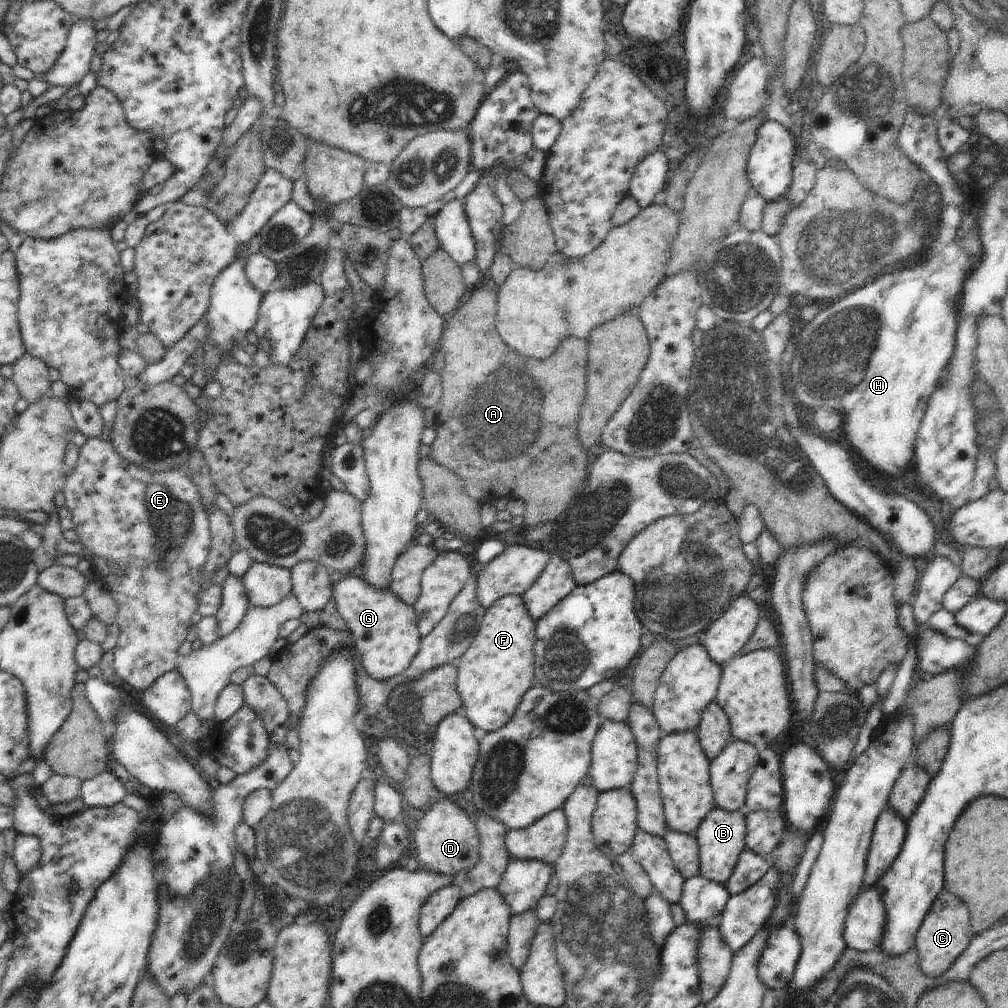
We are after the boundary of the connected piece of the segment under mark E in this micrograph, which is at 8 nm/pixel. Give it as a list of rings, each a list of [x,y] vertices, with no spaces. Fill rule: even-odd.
[[[94,437],[89,438],[81,447],[76,466],[72,473],[67,476],[67,483],[60,495],[60,501],[72,514],[73,529],[78,536],[77,543],[82,542],[84,548],[90,550],[92,554],[94,574],[104,574],[104,580],[108,582],[108,588],[110,588],[109,592],[114,596],[114,600],[116,600],[116,605],[118,606],[118,618],[116,618],[115,625],[119,626],[120,633],[117,645],[113,648],[113,666],[116,674],[133,688],[144,691],[146,688],[150,688],[152,683],[156,682],[157,678],[176,669],[179,658],[178,649],[186,641],[188,629],[191,627],[190,618],[194,616],[199,605],[199,599],[196,594],[201,590],[202,572],[204,566],[206,566],[207,556],[211,549],[209,514],[204,510],[200,492],[198,492],[196,484],[192,482],[192,479],[188,475],[186,467],[180,466],[180,468],[176,468],[172,472],[154,472],[154,474],[150,474],[146,468],[140,468],[140,466],[130,464],[128,460],[124,460],[124,457],[120,456],[117,450],[114,450],[110,439],[101,440],[98,437]]]

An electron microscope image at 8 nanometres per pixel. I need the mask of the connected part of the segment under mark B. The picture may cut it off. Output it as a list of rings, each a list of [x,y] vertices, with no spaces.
[[[720,808],[711,810],[694,834],[699,848],[699,875],[710,882],[725,885],[732,876],[740,855],[745,851],[746,833],[746,815],[742,812],[726,812]]]

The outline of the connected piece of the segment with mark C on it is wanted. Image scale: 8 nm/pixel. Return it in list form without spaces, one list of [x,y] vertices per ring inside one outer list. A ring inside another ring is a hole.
[[[943,888],[924,917],[915,938],[918,964],[922,974],[930,982],[940,978],[968,948],[974,936],[974,931],[970,928],[968,906],[958,896]]]

